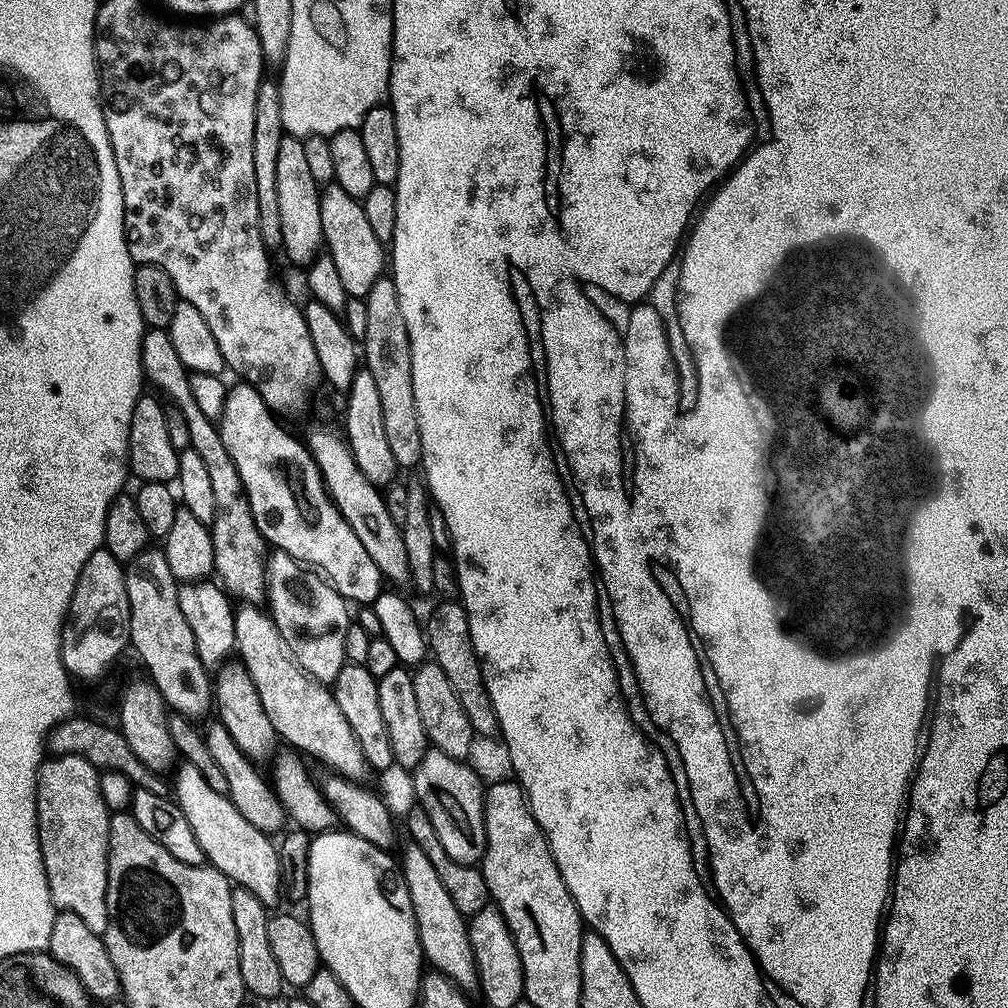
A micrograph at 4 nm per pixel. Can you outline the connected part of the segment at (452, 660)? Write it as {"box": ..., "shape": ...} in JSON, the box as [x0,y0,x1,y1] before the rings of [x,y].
{"box":[426,600,499,736],"shape":[[[456,600],[439,601],[440,605],[433,610],[426,620],[426,648],[431,659],[446,674],[450,686],[454,686],[454,694],[458,694],[458,702],[462,702],[462,710],[466,710],[466,718],[470,718],[470,726],[475,735],[495,736],[499,733],[498,714],[494,714],[494,702],[490,702],[490,694],[486,694],[486,682],[480,669],[480,659],[470,638],[470,622],[463,603]]]}

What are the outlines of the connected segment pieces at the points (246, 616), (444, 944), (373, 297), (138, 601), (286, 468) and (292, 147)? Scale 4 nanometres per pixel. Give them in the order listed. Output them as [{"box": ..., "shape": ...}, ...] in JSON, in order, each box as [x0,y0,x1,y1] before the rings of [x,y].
[{"box":[235,602,370,781],"shape":[[[244,602],[235,609],[235,613],[235,651],[239,663],[244,664],[250,678],[254,678],[262,710],[266,710],[266,718],[270,718],[270,726],[274,726],[277,737],[283,743],[285,740],[288,743],[285,745],[295,751],[321,760],[328,770],[343,776],[345,780],[363,781],[363,776],[369,775],[370,769],[362,754],[362,746],[358,746],[358,738],[354,738],[354,730],[350,730],[350,722],[346,722],[342,710],[338,710],[338,702],[331,691],[319,680],[313,680],[296,663],[288,643],[267,611]]]},{"box":[402,842,478,994],"shape":[[[408,842],[404,848],[404,864],[402,860],[402,875],[404,885],[410,894],[410,906],[414,910],[414,922],[420,939],[420,951],[427,963],[437,972],[441,972],[446,978],[454,981],[465,993],[472,994],[477,991],[478,981],[476,979],[476,963],[474,962],[474,950],[470,946],[470,934],[468,933],[468,920],[450,902],[450,893],[446,886],[442,886],[442,878],[438,878],[438,870],[430,866],[430,858],[422,854],[417,844]]]},{"box":[362,278,422,469],"shape":[[[381,278],[370,286],[366,302],[366,338],[362,342],[363,367],[374,374],[378,394],[382,398],[382,422],[386,422],[386,439],[401,469],[412,468],[422,461],[422,434],[418,430],[418,406],[414,402],[414,366],[410,354],[410,334],[406,330],[406,318],[402,318],[402,306],[398,306],[396,283]]]},{"box":[124,546,214,721],"shape":[[[149,546],[139,552],[133,560],[127,561],[124,570],[126,582],[126,598],[130,602],[130,622],[128,638],[131,651],[140,655],[144,663],[147,679],[152,681],[164,696],[164,702],[177,716],[186,716],[189,720],[199,721],[199,716],[211,713],[214,708],[214,684],[210,679],[209,669],[204,667],[198,658],[198,650],[194,646],[194,634],[190,634],[190,626],[178,607],[178,581],[170,574],[170,562],[166,562],[163,551],[159,547]]]},{"box":[218,382,382,606],"shape":[[[240,382],[237,385],[237,388],[233,387],[228,393],[218,427],[222,446],[226,446],[226,454],[230,454],[242,478],[242,486],[250,502],[250,514],[254,514],[256,529],[273,549],[282,551],[301,564],[323,573],[328,583],[344,597],[345,601],[356,606],[371,605],[372,601],[380,597],[382,591],[380,571],[378,566],[374,566],[374,558],[366,554],[366,546],[358,542],[358,534],[350,530],[346,518],[342,518],[342,514],[336,509],[336,503],[324,486],[324,480],[312,460],[311,452],[301,441],[299,444],[282,425],[276,424],[277,417],[272,409],[266,406],[262,394],[258,394],[256,388],[247,382]]]},{"box":[277,134,324,266],"shape":[[[285,134],[278,149],[277,167],[279,217],[282,222],[282,252],[296,264],[307,266],[321,255],[324,248],[322,210],[320,209],[321,185],[310,174],[303,139]]]}]

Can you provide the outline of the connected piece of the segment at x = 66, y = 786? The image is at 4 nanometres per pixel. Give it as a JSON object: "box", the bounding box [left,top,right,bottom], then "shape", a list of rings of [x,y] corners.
{"box":[36,756,109,934],"shape":[[[77,756],[45,759],[36,775],[36,825],[52,903],[59,911],[78,914],[90,930],[101,934],[108,925],[109,815],[100,789],[100,772],[93,764]]]}

